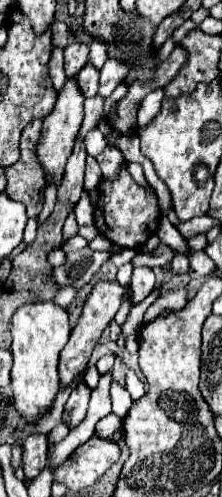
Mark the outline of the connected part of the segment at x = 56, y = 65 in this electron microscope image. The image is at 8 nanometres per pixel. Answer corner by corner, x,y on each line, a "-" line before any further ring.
58,47
52,51
52,57
50,57
50,79
52,79
56,91
60,91
64,87
64,79
66,79
64,57
62,57
62,49
58,49

